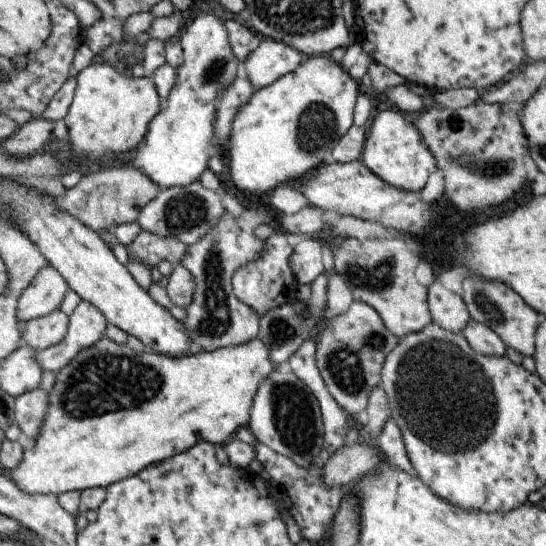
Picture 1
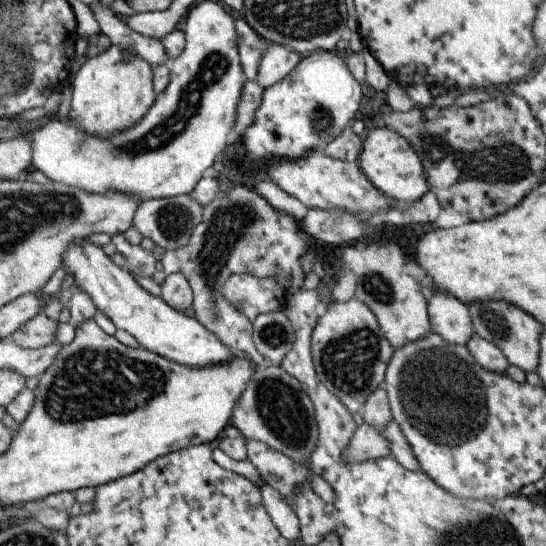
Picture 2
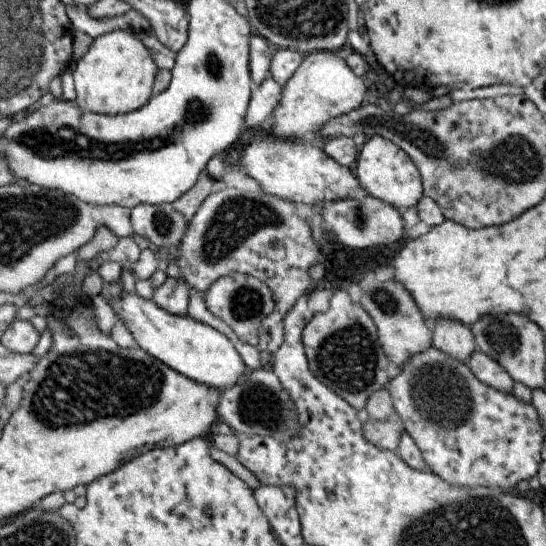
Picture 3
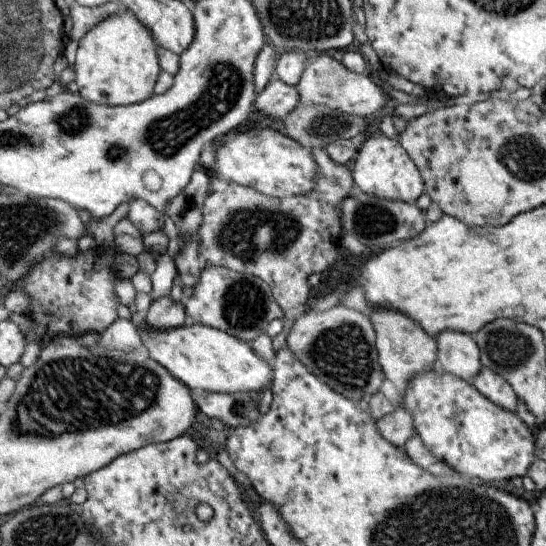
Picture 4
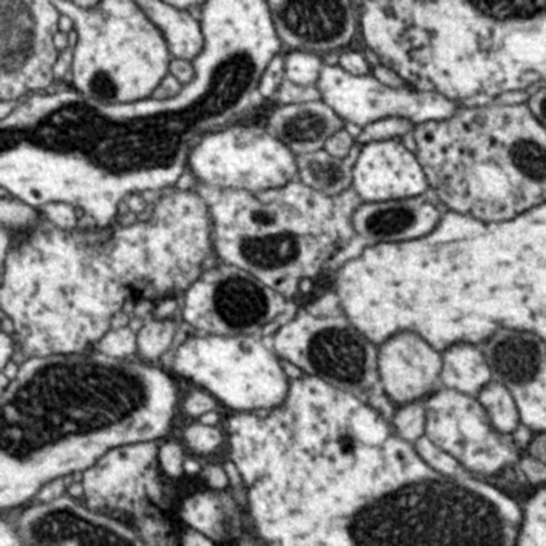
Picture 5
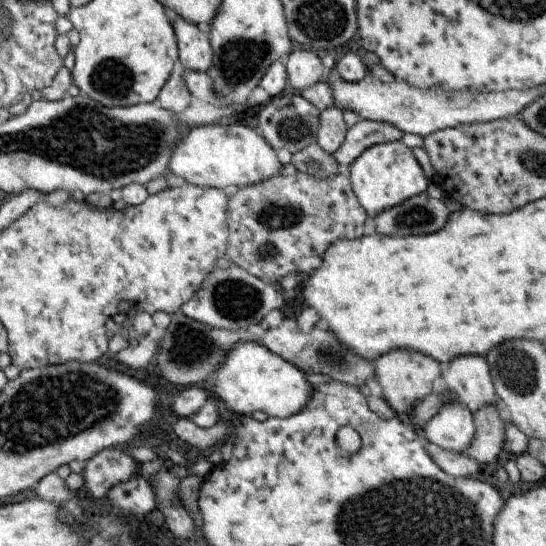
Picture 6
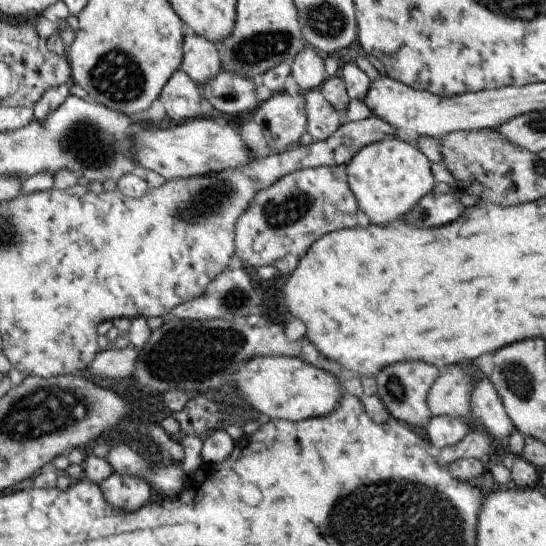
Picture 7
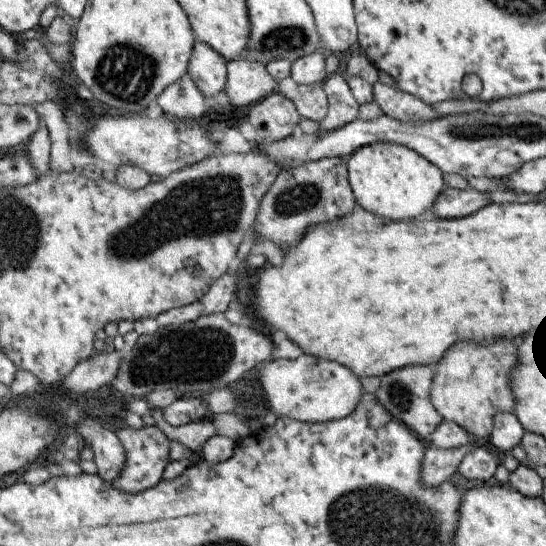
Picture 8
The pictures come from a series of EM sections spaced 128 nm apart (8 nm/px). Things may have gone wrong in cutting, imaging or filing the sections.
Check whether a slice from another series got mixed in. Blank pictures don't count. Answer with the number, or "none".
none

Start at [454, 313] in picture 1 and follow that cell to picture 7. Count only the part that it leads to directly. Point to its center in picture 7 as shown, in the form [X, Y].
[487, 405]

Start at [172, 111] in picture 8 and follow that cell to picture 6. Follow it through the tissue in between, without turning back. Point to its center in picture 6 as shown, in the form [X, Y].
[176, 97]

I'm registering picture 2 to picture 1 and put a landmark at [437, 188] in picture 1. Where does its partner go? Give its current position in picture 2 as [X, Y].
[437, 188]

